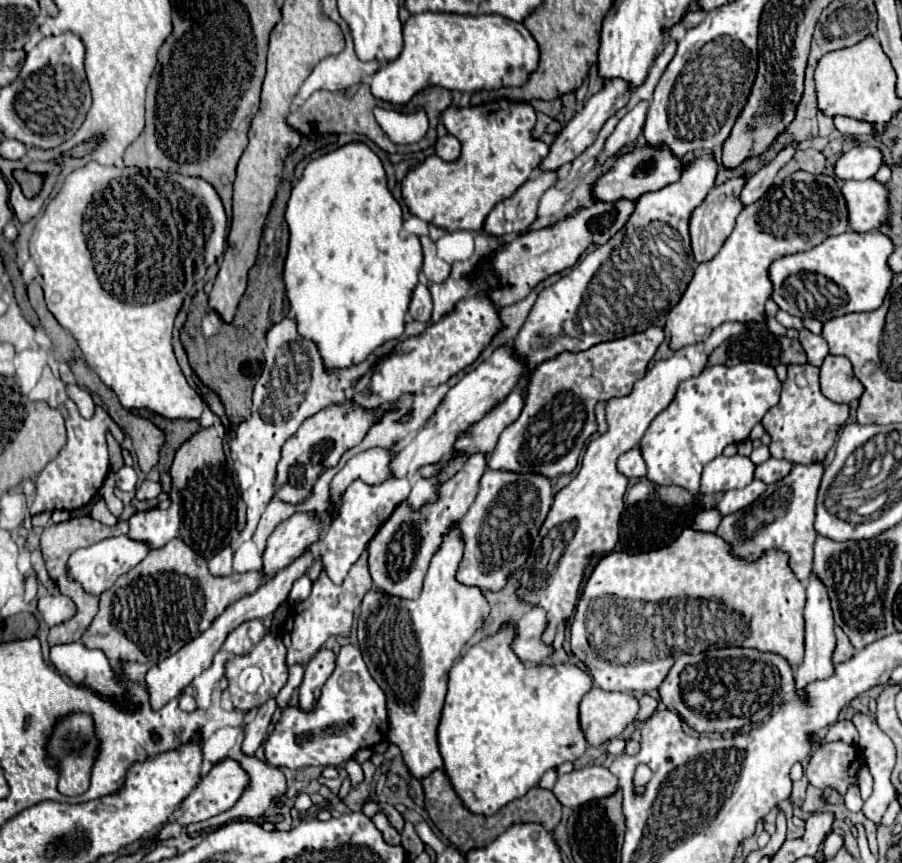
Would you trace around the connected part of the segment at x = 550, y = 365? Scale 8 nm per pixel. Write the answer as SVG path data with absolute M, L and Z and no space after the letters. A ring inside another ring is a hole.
M655 325L643 333L597 343L587 351L563 351L537 365L527 377L521 415L501 431L497 447L489 459L489 469L523 473L535 471L547 477L571 473L577 467L577 459L585 449L585 443L597 431L595 405L599 401L627 395L633 383L645 375L647 363L663 339L663 327ZM585 383L587 387L591 385L591 391L583 389Z

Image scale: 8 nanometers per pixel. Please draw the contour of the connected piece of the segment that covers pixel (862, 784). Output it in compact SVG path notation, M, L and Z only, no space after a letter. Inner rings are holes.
M863 767L863 771L859 771L859 789L861 789L863 801L867 801L871 797L871 791L873 791L873 779L865 767Z

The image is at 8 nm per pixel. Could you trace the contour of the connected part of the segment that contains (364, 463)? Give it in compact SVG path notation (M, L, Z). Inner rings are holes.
M367 449L355 455L353 459L349 459L347 465L333 477L331 501L339 499L345 487L355 479L363 479L365 483L371 483L371 485L387 481L391 477L389 461L391 461L391 453L385 449Z

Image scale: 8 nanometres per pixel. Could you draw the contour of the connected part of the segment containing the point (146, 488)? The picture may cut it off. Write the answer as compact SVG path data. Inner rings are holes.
M145 479L145 481L137 487L136 491L136 499L148 500L157 497L157 495L162 492L162 487L161 483L157 481L149 481L149 479Z

